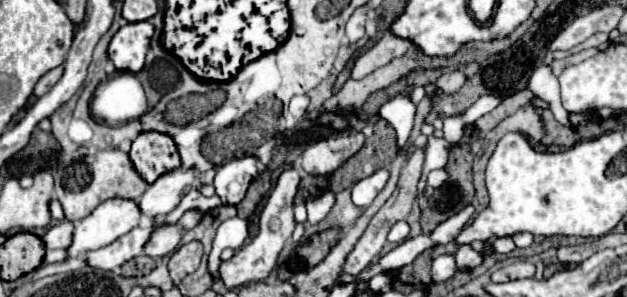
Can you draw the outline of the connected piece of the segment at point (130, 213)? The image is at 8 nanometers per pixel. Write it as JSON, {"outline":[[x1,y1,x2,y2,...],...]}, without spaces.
{"outline":[[108,199,100,203,86,219,74,223,72,243,68,245,68,257,80,257,98,247,106,247,126,231,134,229,140,221,140,209,128,199]]}

